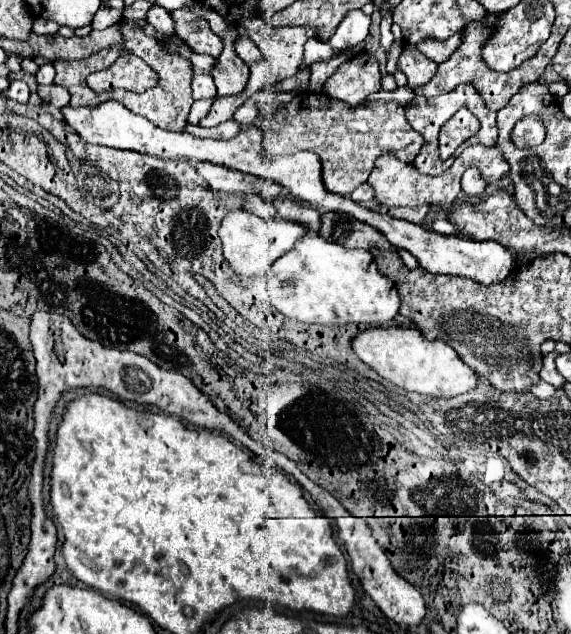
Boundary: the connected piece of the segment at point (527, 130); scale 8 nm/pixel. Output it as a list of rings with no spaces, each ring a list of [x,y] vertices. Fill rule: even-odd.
[[[526,116],[516,122],[510,140],[516,148],[528,148],[528,146],[538,146],[546,138],[546,128],[538,120],[538,116]]]

